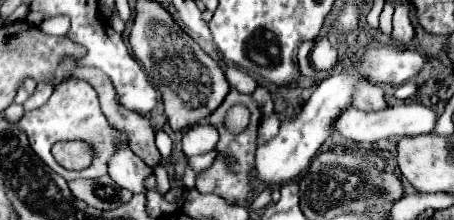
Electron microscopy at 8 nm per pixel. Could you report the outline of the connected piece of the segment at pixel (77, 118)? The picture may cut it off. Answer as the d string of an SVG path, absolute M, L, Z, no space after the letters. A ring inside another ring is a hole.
M66 81L66 83L60 83L52 97L48 99L48 103L40 109L34 109L34 111L26 111L24 117L18 121L20 129L24 129L28 133L28 139L30 139L30 147L34 149L34 153L48 165L52 167L52 171L56 171L58 175L62 175L66 181L70 179L78 179L78 177L100 177L104 173L108 173L108 159L116 153L116 145L120 143L128 143L128 135L124 135L122 131L114 129L106 115L102 113L100 109L100 101L98 101L98 93L92 89L92 85L88 85L86 81ZM68 139L82 139L86 143L92 143L96 149L98 149L98 157L96 161L84 169L84 171L66 171L64 167L60 167L52 153L50 153L50 147L56 143L56 141L68 141Z

